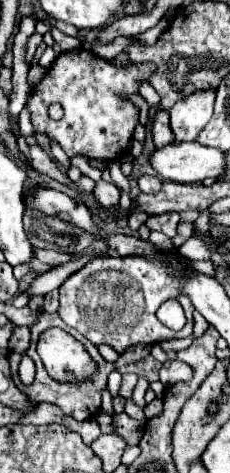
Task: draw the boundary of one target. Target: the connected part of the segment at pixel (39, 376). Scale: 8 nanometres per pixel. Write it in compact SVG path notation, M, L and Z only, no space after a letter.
M41 313L39 323L31 327L31 345L29 345L29 349L25 351L25 355L31 357L31 359L35 361L35 365L37 365L35 381L33 381L31 385L23 385L23 387L19 387L19 389L21 389L23 393L27 393L27 395L29 395L33 401L37 401L37 403L41 403L41 401L49 401L51 405L57 405L65 415L69 415L69 417L73 417L73 419L77 419L77 421L85 421L85 419L89 419L89 415L95 415L95 413L97 413L97 409L101 407L101 391L103 391L103 387L107 385L107 375L109 375L113 369L123 367L123 365L131 365L131 363L135 363L135 361L141 361L141 359L145 359L145 357L151 353L151 347L131 347L131 351L123 353L115 363L107 363L107 361L99 355L97 347L95 347L91 341L87 341L85 337L81 337L81 339L75 337L75 339L87 349L87 353L93 357L93 361L97 363L97 373L95 373L93 377L89 377L85 383L83 383L83 381L81 381L81 383L75 383L75 385L73 385L73 383L59 383L59 381L53 381L53 379L49 377L49 373L45 371L45 367L43 367L43 363L41 363L37 351L35 351L39 335L41 335L45 329L49 329L49 327L59 327L59 329L67 331L69 335L75 335L75 329L67 327L67 325L59 319L57 313L51 313L51 315L49 315L49 313Z

